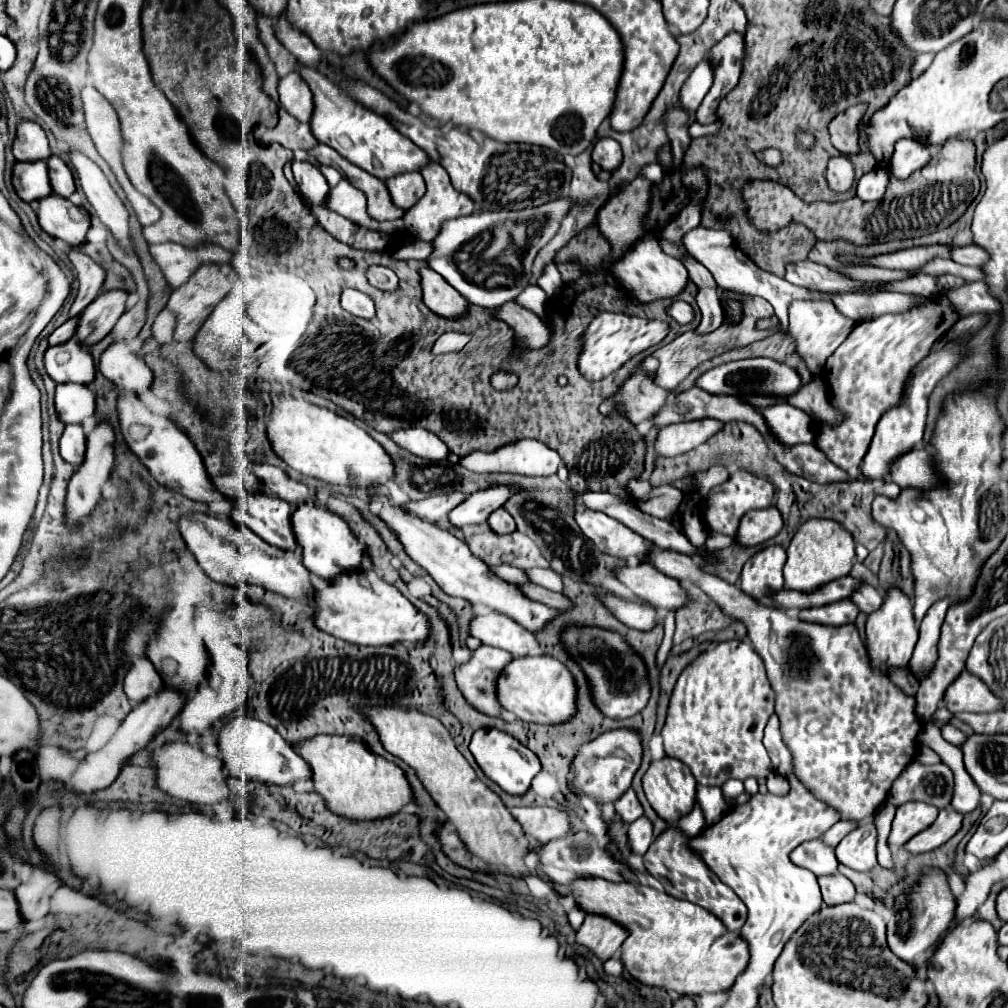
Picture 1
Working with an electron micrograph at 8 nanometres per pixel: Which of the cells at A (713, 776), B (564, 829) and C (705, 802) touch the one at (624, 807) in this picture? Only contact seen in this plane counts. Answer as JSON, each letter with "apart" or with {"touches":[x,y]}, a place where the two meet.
{"A":"apart","B":"apart","C":"apart"}

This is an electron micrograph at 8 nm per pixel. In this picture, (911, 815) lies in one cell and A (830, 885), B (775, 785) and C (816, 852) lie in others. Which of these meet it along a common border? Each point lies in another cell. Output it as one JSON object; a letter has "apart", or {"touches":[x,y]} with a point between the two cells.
{"A":"apart","B":"apart","C":"apart"}

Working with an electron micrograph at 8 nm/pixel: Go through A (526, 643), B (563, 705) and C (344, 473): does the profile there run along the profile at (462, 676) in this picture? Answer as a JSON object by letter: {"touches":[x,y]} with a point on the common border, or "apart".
{"A":{"touches":[498,647]},"B":{"touches":[495,683]},"C":"apart"}

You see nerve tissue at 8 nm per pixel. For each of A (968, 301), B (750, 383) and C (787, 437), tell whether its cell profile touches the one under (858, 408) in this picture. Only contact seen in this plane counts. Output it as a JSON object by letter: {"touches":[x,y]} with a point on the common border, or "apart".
{"A":{"touches":[952,304]},"B":{"touches":[794,393]},"C":{"touches":[808,414]}}

